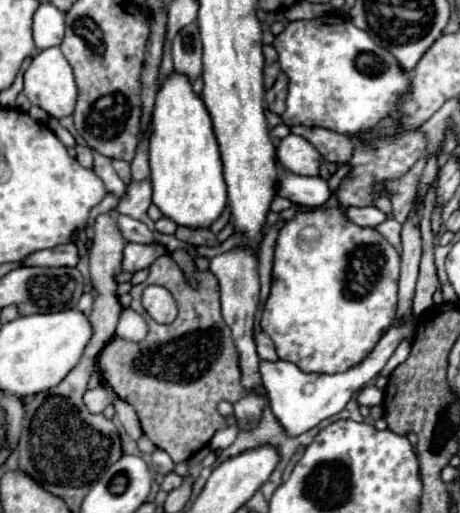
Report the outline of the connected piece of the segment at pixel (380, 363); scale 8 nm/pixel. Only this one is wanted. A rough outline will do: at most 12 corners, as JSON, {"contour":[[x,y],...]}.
{"contour":[[416,317],[394,321],[346,373],[260,361],[262,385],[290,435],[338,415],[374,379]]}

